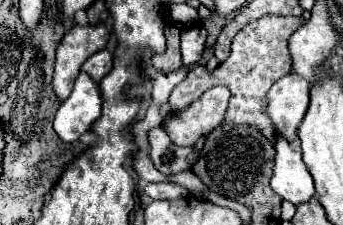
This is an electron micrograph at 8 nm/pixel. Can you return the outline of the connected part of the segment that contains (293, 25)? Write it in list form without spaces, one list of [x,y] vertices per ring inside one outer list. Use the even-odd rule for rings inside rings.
[[[263,16],[247,24],[233,38],[233,50],[227,62],[219,64],[213,72],[205,72],[205,66],[199,64],[191,68],[187,78],[173,88],[169,96],[171,110],[181,112],[189,104],[193,104],[193,100],[199,100],[205,90],[213,86],[227,86],[231,90],[231,102],[229,102],[229,110],[225,114],[223,126],[241,126],[241,124],[255,126],[271,144],[275,144],[277,142],[275,130],[271,122],[267,122],[267,116],[261,112],[261,98],[267,94],[273,82],[293,72],[293,58],[289,54],[287,40],[301,24],[303,24],[301,18],[291,18],[291,16]]]

